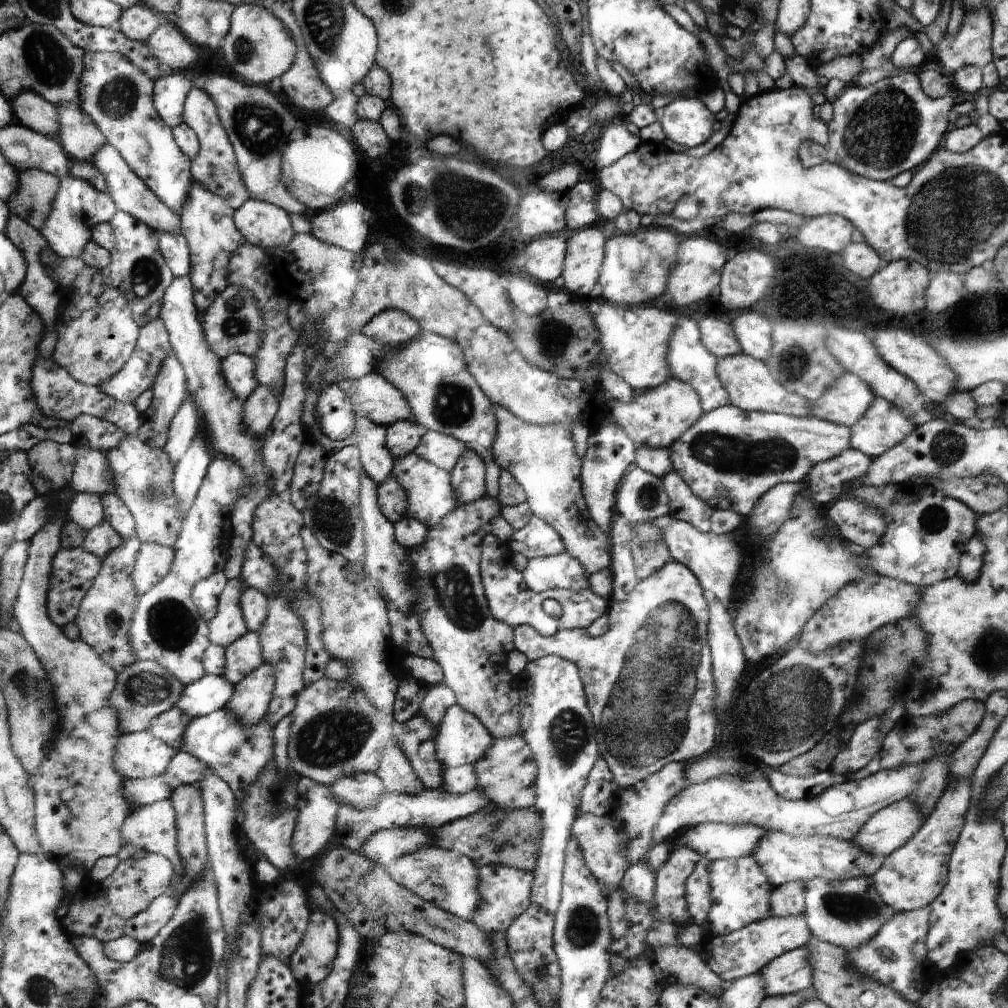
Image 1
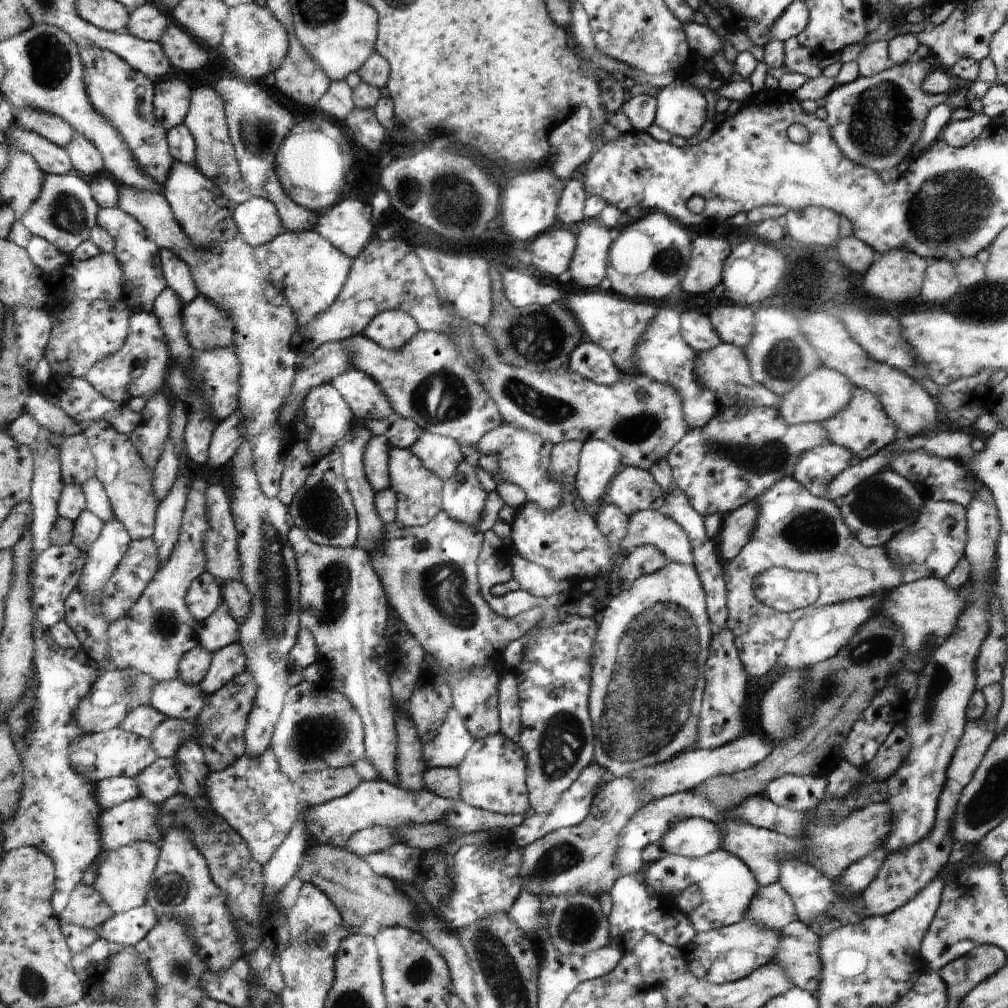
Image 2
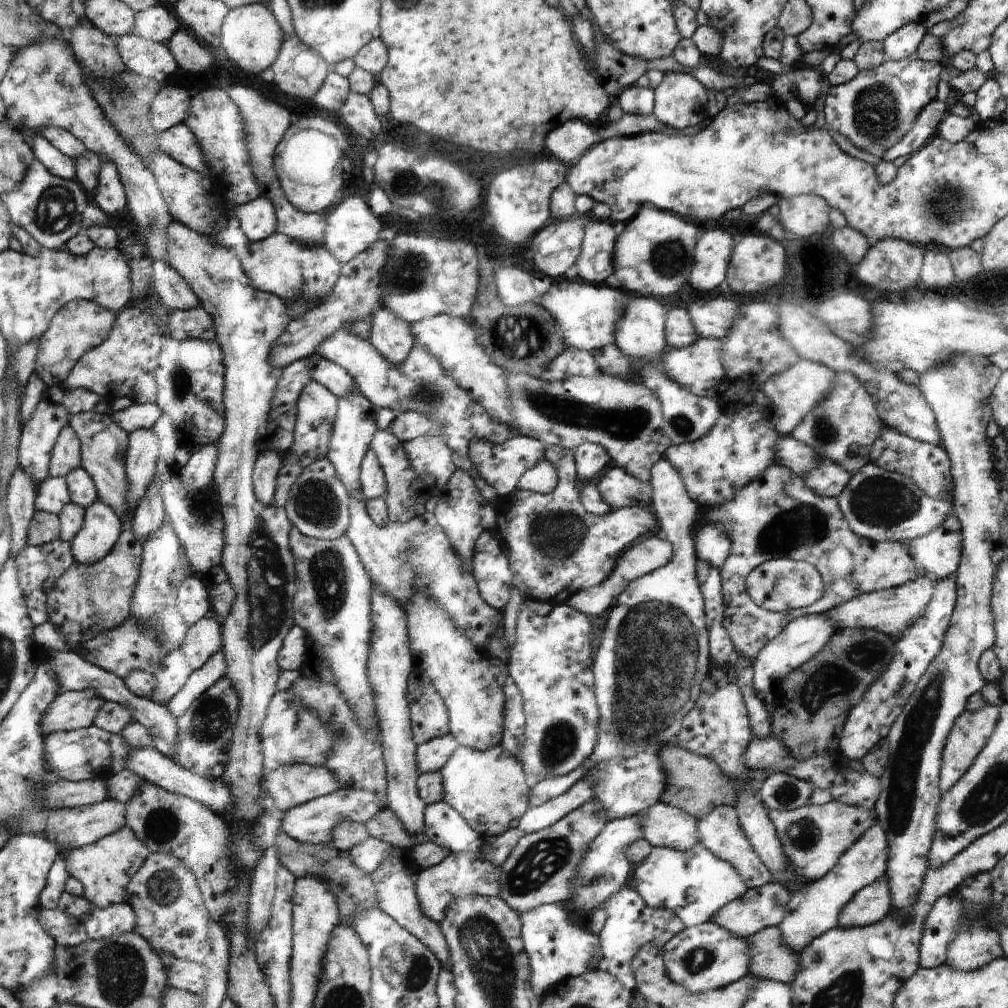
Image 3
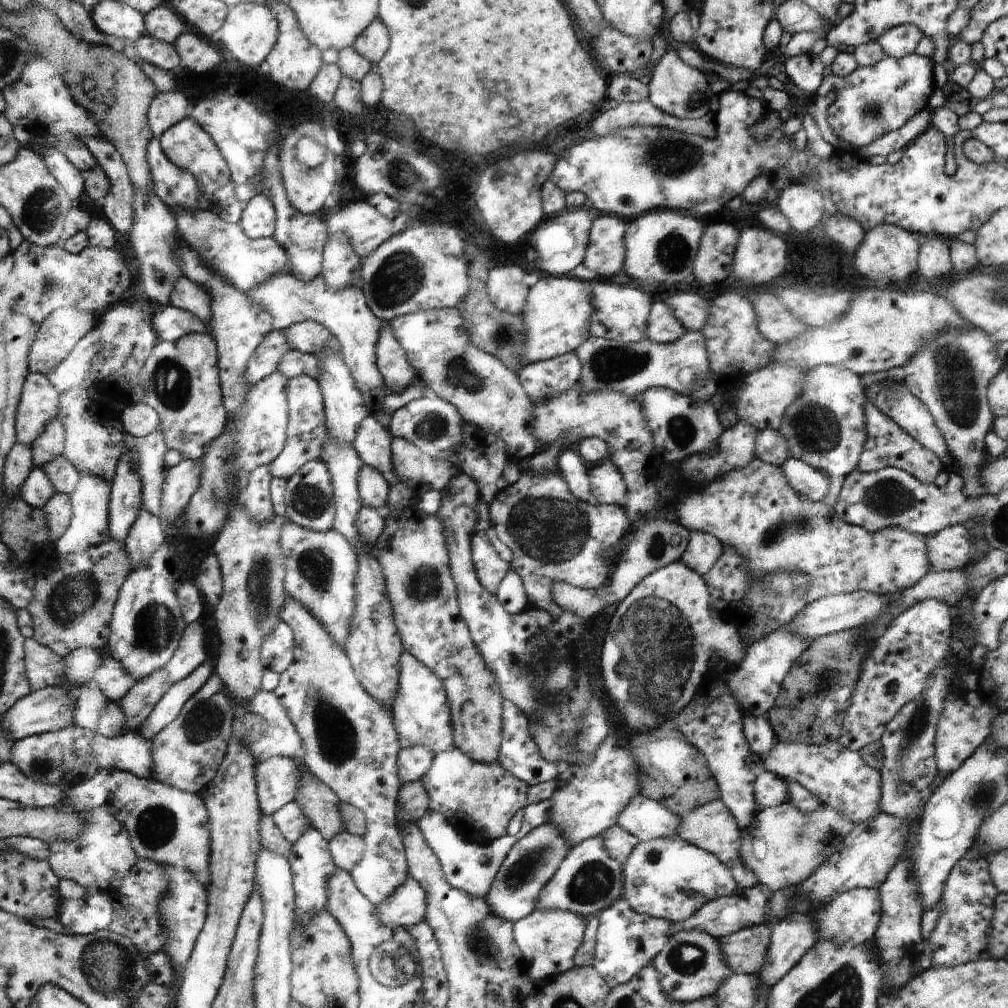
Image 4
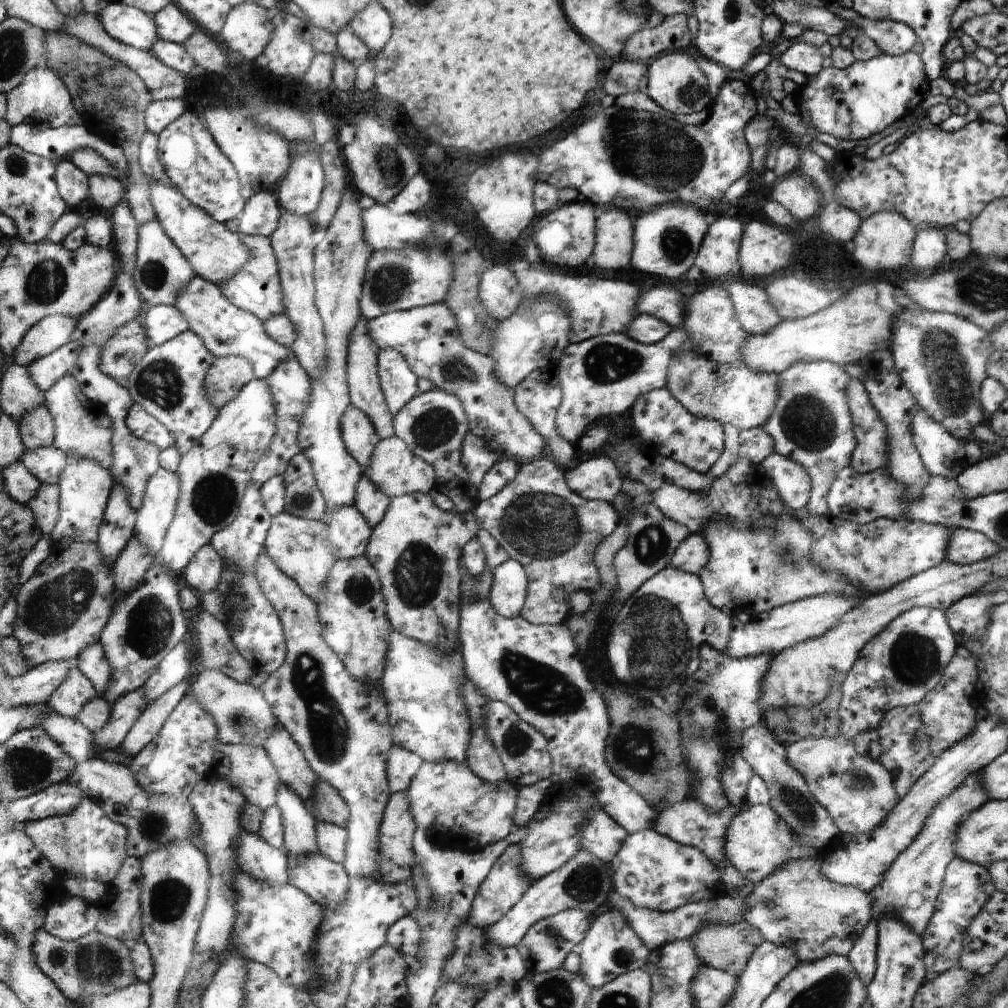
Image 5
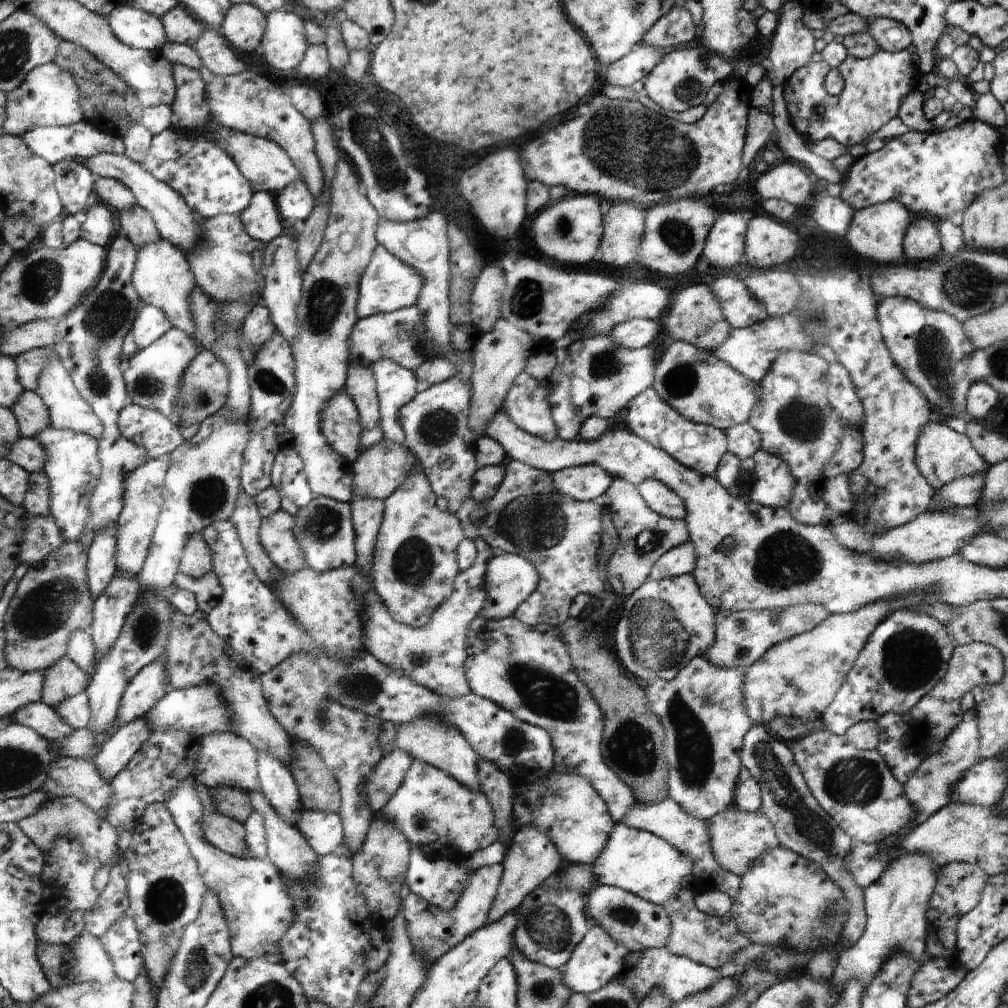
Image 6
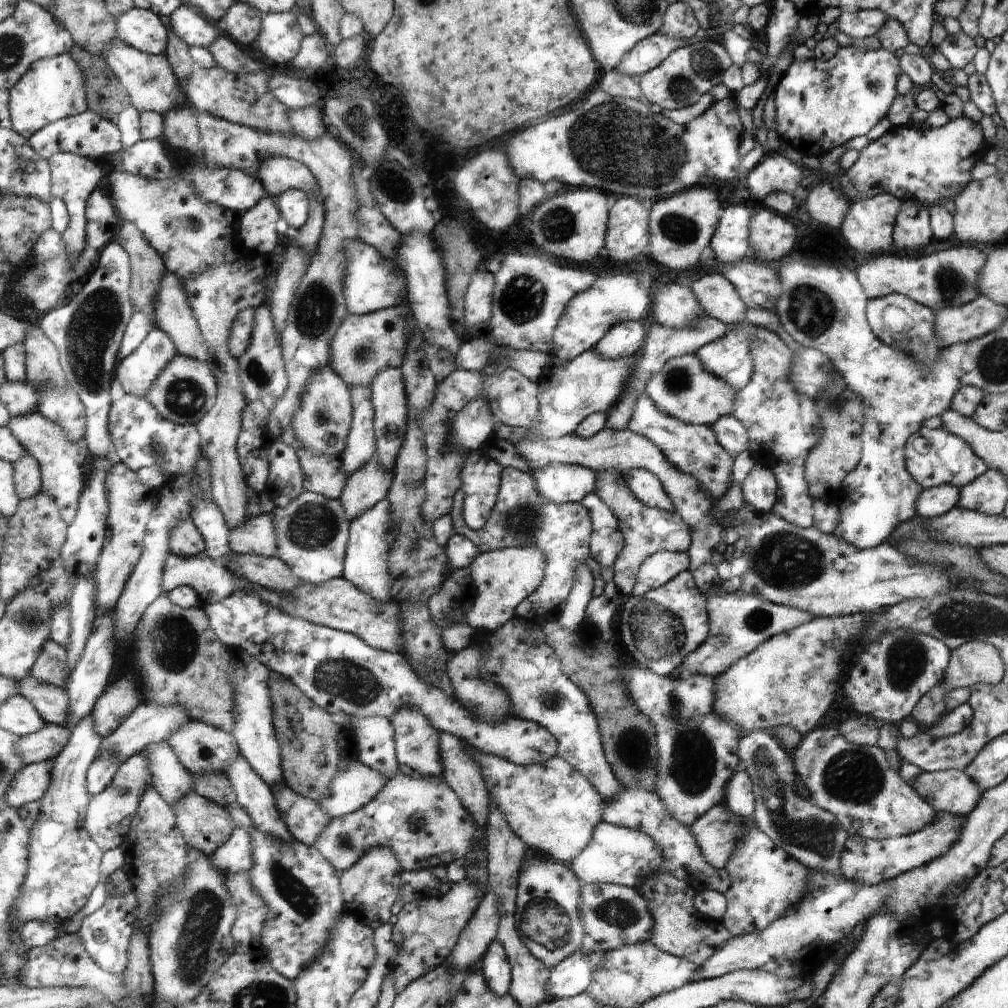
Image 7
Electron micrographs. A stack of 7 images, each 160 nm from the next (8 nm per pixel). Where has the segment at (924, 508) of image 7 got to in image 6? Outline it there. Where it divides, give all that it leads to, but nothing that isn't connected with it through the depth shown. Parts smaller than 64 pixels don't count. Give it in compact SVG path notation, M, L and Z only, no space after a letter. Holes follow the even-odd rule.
M972 473L942 486L934 496L933 508L950 511L976 505L985 492L985 474Z

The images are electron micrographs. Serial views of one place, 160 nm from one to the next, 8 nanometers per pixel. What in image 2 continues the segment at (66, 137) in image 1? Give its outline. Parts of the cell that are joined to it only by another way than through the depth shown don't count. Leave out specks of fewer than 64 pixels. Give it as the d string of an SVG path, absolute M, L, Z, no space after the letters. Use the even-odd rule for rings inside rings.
M78 132L72 148L68 148L68 150L74 158L75 170L84 172L87 180L90 180L96 174L100 175L100 172L106 173L102 152L96 148L96 144L92 140L88 140L86 134Z

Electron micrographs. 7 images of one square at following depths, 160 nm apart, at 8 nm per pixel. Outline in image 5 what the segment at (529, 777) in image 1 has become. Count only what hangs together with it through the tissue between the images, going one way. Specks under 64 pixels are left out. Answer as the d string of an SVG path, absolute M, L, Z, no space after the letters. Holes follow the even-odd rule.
M453 760L424 761L406 792L417 828L425 828L434 832L448 832L448 834L458 832L454 846L462 851L476 852L485 849L486 846L508 837L515 828L514 813L516 812L518 788L508 780L499 783L484 781L467 763Z

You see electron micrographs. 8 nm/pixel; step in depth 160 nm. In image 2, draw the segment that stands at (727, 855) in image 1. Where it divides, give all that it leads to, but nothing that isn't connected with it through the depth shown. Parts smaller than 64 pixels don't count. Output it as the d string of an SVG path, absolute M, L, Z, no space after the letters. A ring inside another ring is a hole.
M702 817L682 819L664 834L660 845L673 855L705 857L723 848L723 830Z

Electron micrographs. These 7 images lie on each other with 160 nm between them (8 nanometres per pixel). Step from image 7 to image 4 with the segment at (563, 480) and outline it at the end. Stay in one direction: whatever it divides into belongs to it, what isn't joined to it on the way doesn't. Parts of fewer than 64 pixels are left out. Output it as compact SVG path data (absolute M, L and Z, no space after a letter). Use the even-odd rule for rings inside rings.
M602 462L598 466L588 466L587 473L591 491L602 505L622 506L627 502L627 484L621 471L612 462Z

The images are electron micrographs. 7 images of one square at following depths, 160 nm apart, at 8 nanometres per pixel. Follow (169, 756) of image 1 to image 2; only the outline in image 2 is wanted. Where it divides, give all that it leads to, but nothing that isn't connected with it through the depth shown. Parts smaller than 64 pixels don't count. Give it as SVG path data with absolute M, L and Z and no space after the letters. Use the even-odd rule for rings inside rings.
M116 728L103 733L88 733L73 747L73 761L79 771L88 773L95 781L112 777L137 777L147 766L150 766L159 754L152 743L144 737Z

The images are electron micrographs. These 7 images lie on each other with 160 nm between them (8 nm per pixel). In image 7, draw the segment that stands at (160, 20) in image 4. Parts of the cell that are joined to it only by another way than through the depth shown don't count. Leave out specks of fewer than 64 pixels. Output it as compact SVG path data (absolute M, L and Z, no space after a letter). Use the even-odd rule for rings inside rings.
M182 3L168 18L171 30L188 46L207 48L216 38L215 24L204 20L200 13L196 14L186 3Z

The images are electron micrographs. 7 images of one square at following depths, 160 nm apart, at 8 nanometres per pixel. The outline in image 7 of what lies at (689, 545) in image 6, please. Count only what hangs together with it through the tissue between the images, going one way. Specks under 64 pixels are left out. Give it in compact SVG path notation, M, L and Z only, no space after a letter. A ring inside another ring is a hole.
M658 551L641 564L637 584L631 593L639 597L657 589L689 568L689 554L680 551Z

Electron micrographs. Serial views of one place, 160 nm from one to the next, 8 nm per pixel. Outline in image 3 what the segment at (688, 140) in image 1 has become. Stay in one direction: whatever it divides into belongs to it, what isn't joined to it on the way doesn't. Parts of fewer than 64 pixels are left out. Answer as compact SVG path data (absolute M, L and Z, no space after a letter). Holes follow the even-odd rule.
M666 72L655 89L654 116L666 127L682 130L708 118L706 89L688 73Z

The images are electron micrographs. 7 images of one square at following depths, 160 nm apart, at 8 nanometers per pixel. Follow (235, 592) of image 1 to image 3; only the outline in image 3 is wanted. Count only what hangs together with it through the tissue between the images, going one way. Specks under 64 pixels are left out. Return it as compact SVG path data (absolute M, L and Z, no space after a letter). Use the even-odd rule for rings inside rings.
M202 617L194 624L187 625L180 649L191 662L194 670L199 669L222 648L221 626L222 621L206 617Z

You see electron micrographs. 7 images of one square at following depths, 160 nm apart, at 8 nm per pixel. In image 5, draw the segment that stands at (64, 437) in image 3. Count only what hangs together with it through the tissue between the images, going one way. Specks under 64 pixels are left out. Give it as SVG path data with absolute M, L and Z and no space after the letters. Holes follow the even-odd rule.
M42 405L25 414L22 434L28 450L51 447L57 441L57 424L50 407Z

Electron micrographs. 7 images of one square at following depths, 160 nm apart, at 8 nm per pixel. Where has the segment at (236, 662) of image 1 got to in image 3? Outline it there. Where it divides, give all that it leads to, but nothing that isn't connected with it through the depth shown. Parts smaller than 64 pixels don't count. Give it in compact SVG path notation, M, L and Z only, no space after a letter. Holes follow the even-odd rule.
M224 651L213 654L199 669L190 676L177 694L167 702L166 708L174 718L182 717L189 706L206 693L218 680L227 674L227 662Z

